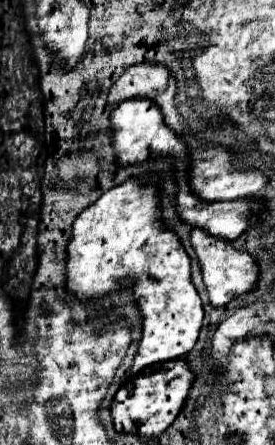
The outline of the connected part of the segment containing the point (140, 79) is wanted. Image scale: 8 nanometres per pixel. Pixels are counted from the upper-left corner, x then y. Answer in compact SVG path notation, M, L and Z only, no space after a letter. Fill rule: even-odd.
M146 60L124 70L124 74L112 84L108 102L118 104L126 98L150 98L160 106L166 124L178 132L178 110L174 96L176 78L164 64Z

